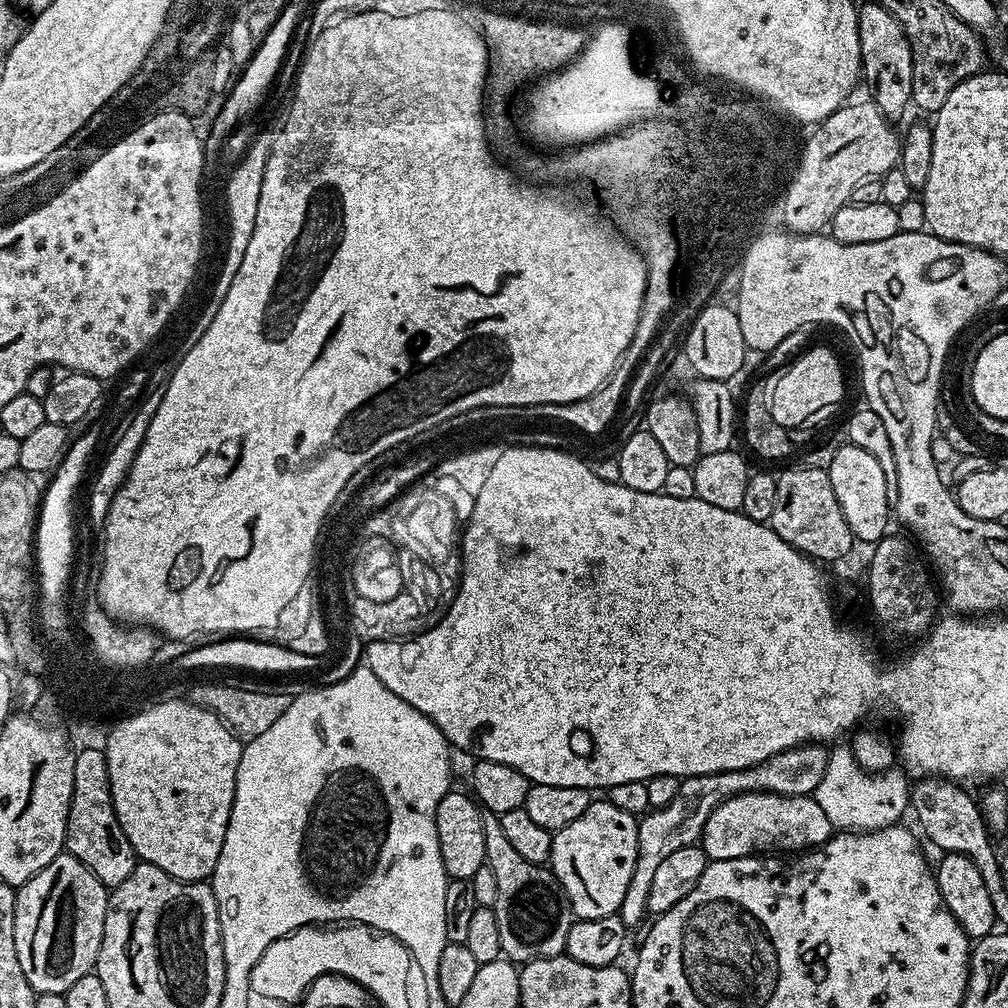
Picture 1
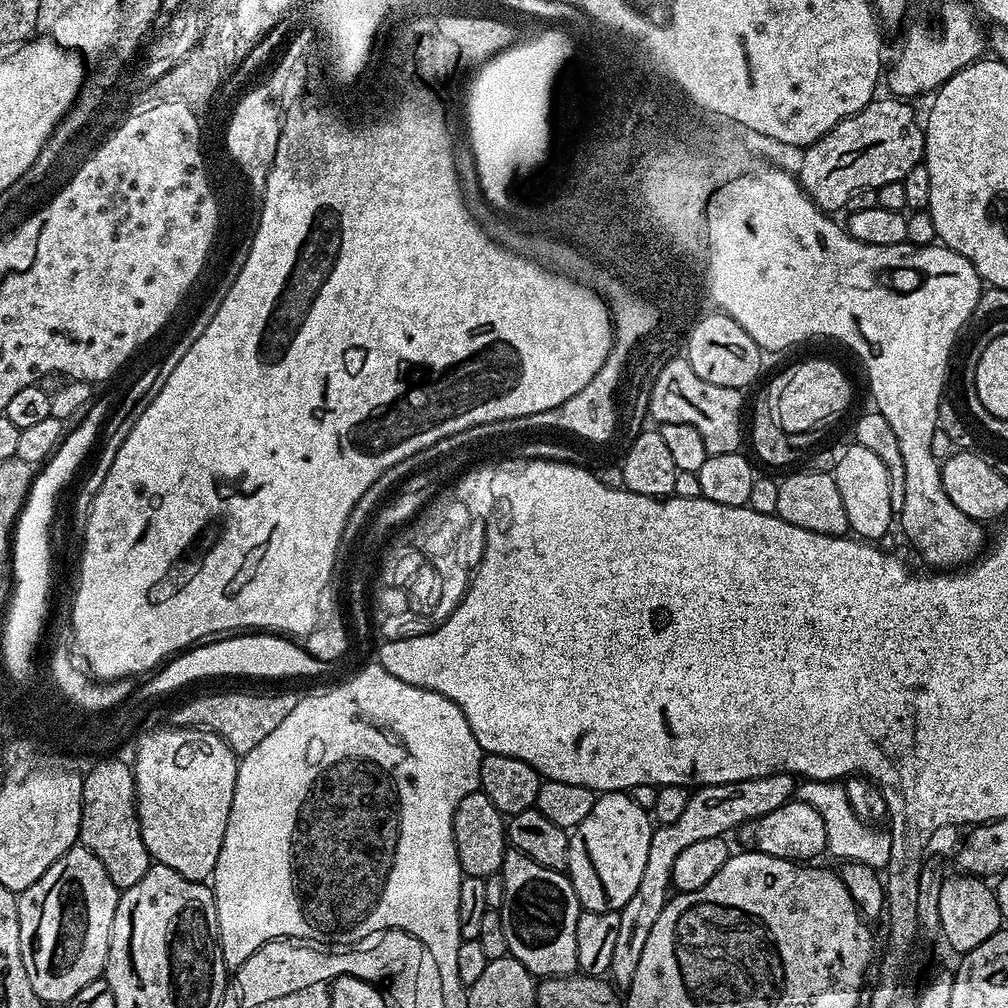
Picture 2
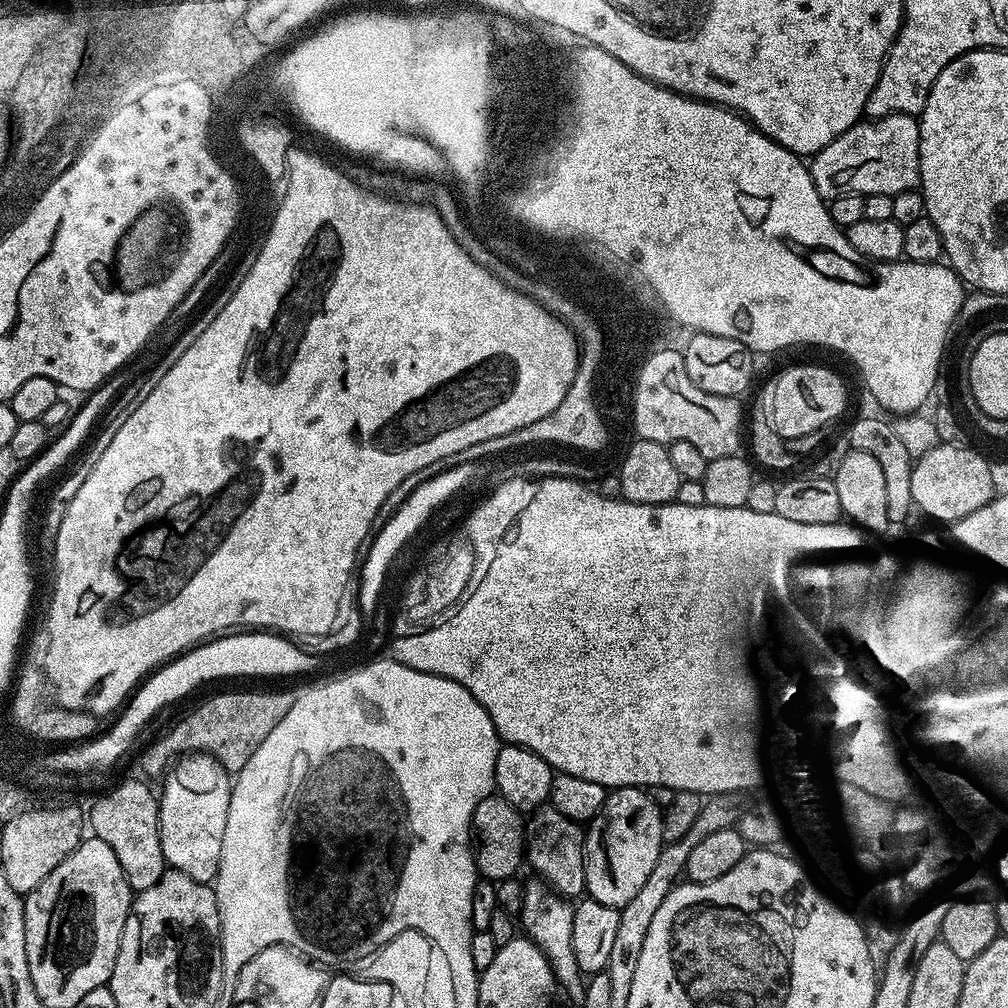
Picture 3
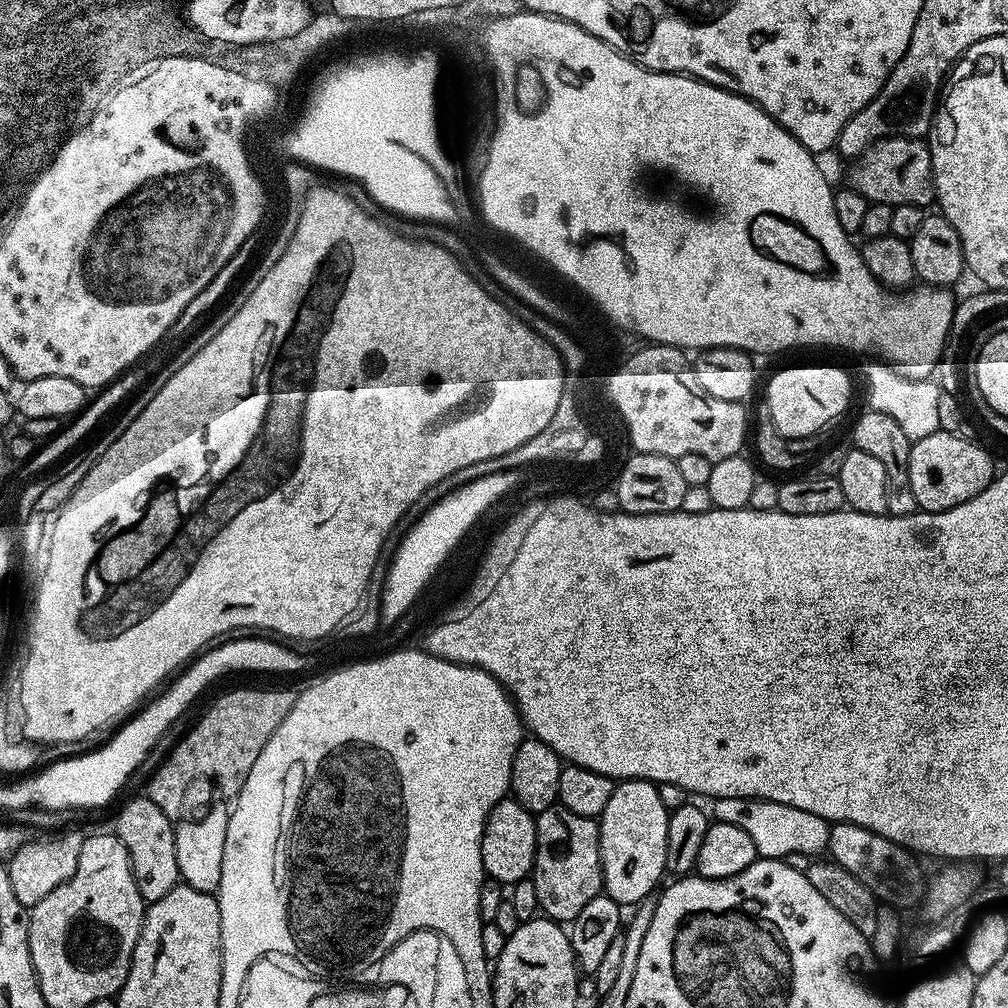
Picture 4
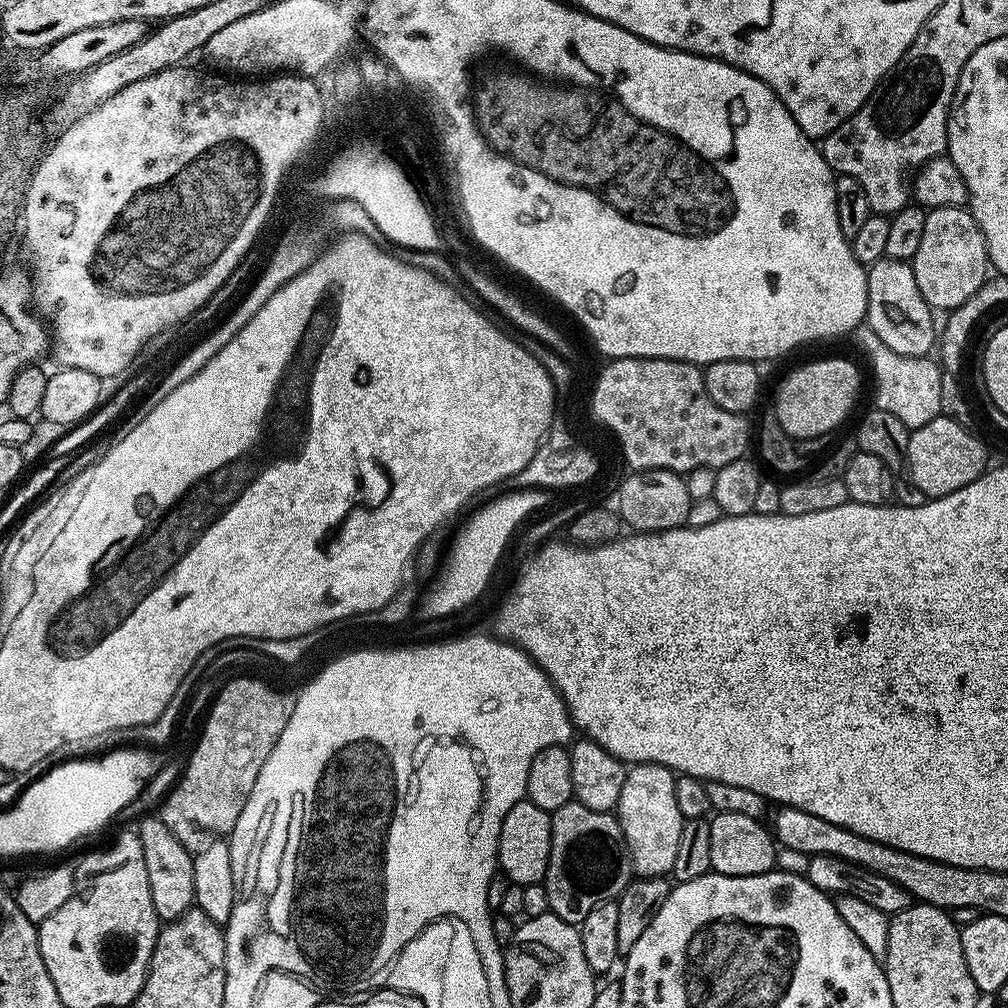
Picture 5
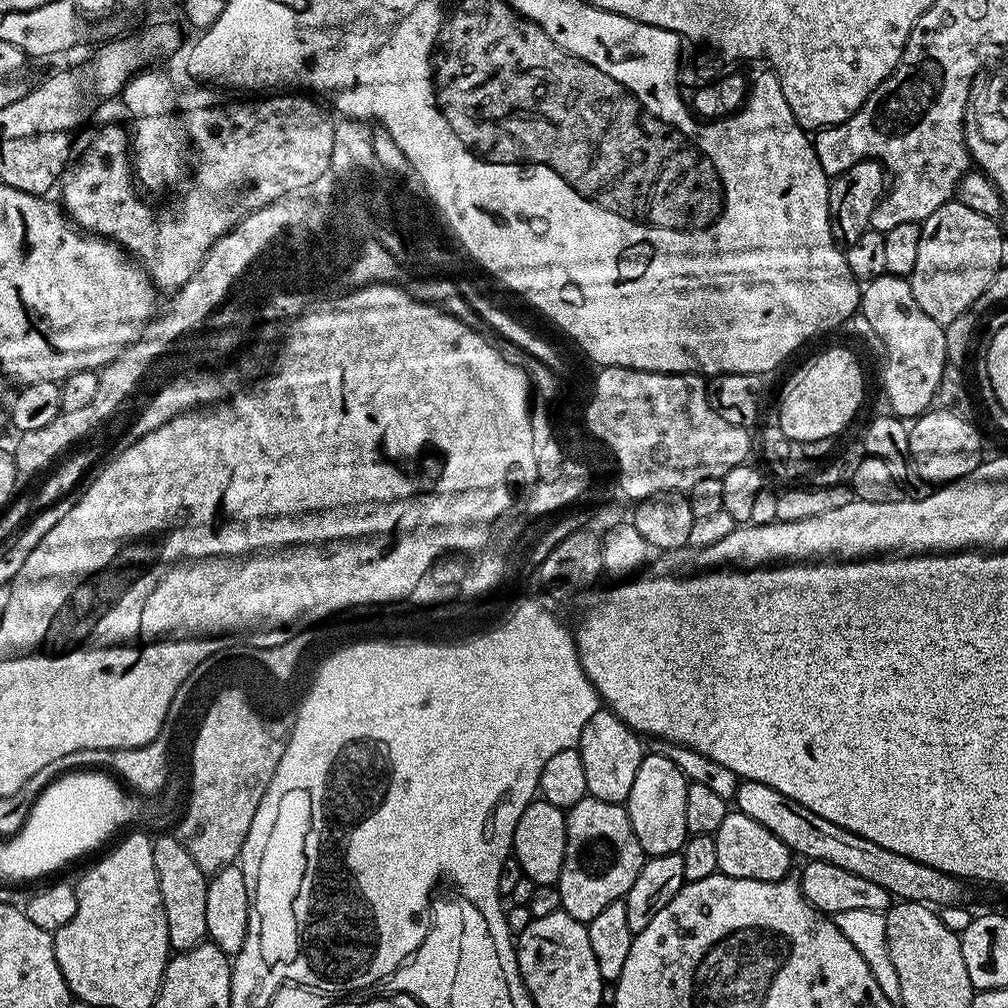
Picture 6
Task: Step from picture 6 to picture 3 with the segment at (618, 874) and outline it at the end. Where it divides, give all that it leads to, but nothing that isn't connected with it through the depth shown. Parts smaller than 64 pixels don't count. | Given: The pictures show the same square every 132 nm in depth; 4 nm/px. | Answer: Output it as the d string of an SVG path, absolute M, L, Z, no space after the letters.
M551 806L533 808L526 820L524 843L527 863L532 863L532 868L536 871L533 873L537 877L543 878L556 892L567 898L580 898L586 892L584 886L584 833L585 829L577 821L566 818L566 814L558 814L558 810Z

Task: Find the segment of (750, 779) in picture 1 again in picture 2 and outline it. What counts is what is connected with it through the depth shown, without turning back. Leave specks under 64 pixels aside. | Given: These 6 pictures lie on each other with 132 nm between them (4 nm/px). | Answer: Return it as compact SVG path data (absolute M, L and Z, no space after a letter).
M776 772L773 776L759 776L753 780L743 780L733 784L706 784L697 787L689 795L686 810L682 810L682 818L678 818L678 822L660 824L653 831L650 858L646 862L646 874L642 878L640 889L630 903L619 911L620 933L618 942L614 945L614 958L610 969L611 979L617 985L631 985L638 970L638 962L642 962L642 950L646 950L646 938L650 938L650 930L654 930L654 922L658 922L669 899L672 867L678 854L682 854L686 846L694 846L694 842L724 836L731 828L739 829L778 810L797 795L797 787L797 777L787 772Z

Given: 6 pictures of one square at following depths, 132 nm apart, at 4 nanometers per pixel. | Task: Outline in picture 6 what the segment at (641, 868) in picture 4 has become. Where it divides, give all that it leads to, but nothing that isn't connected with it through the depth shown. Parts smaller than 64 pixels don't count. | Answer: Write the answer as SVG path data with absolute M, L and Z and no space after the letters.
M667 754L645 755L626 801L628 817L638 842L648 856L680 852L690 836L686 826L686 790L689 779Z

